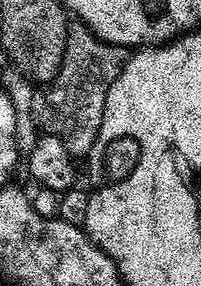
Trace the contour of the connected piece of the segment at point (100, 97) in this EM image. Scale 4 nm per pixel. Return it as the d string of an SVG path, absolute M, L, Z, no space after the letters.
M72 21L67 28L61 68L54 80L36 93L32 102L36 127L42 133L57 136L57 140L61 140L61 144L65 144L71 154L82 156L89 153L95 142L100 141L99 129L105 112L105 96L113 80L121 76L128 57L128 47L102 42L84 22Z

